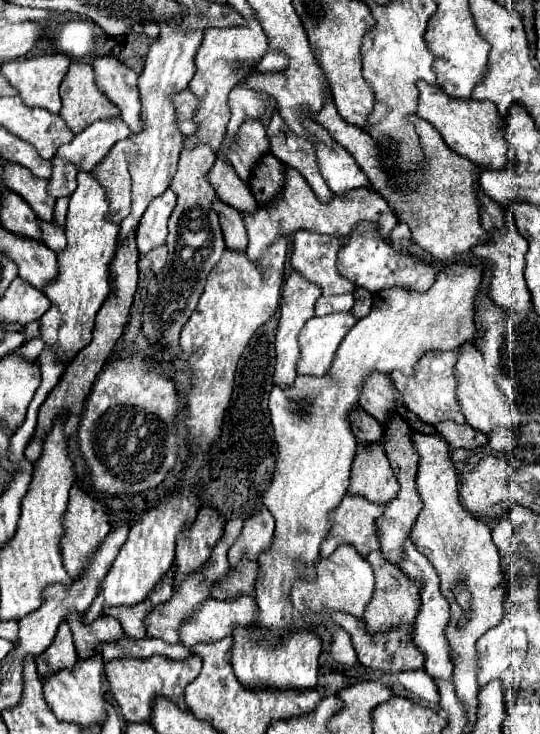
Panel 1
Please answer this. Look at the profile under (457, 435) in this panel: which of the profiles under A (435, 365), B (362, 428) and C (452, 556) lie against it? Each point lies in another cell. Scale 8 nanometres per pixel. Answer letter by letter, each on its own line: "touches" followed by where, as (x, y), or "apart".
A: touches (450, 419)
B: apart
C: touches (445, 441)

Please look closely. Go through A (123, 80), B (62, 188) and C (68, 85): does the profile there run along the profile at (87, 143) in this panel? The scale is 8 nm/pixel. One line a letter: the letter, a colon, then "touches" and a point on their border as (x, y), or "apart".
A: touches (126, 123)
B: touches (68, 161)
C: touches (96, 121)

